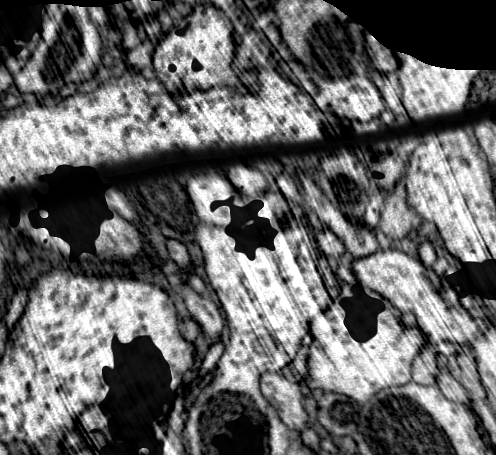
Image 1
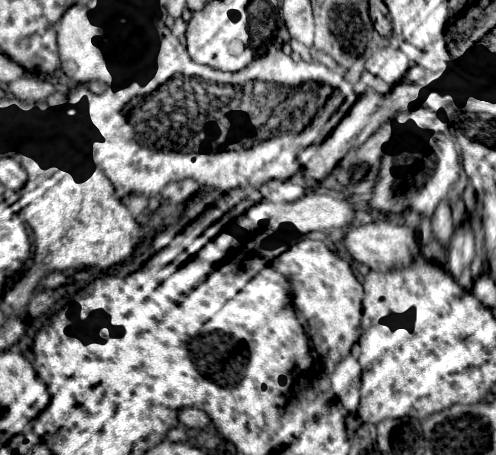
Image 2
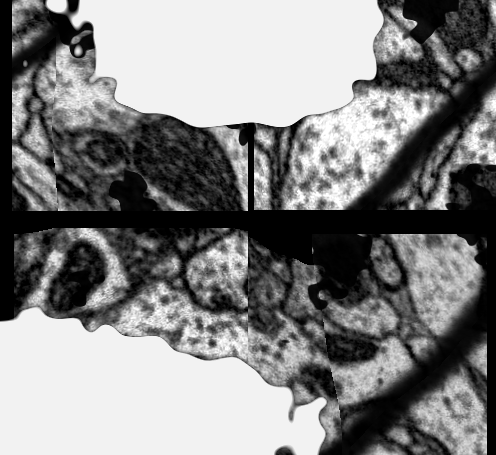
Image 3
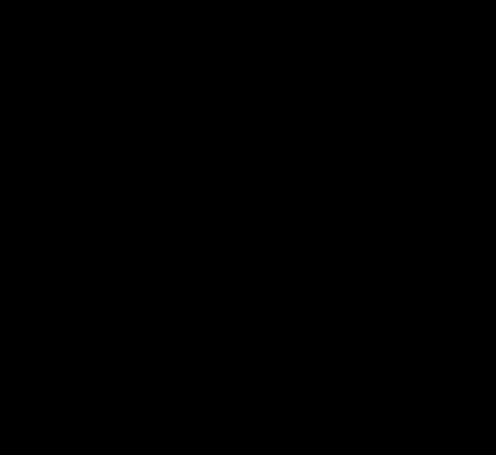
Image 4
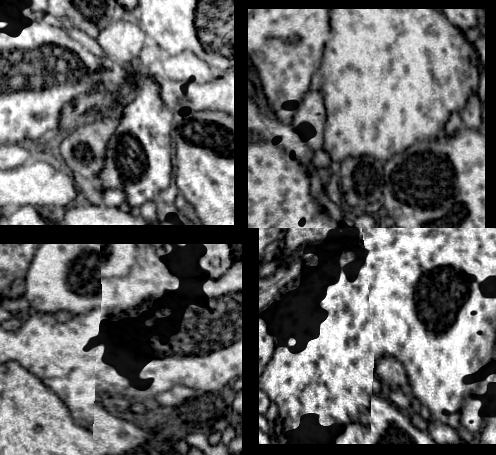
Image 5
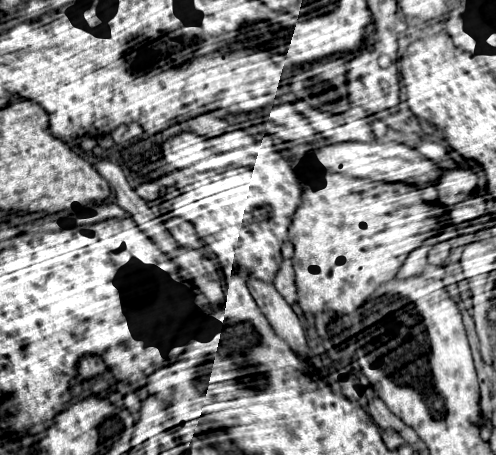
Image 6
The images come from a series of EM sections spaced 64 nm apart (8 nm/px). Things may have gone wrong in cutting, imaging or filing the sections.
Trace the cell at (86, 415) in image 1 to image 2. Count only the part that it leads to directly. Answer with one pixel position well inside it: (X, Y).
(195, 418)

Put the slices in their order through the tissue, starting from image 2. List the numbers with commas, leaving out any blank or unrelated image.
2, 5, 6, 3, 1

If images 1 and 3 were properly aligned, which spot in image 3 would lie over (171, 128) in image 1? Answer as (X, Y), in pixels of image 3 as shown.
(205, 337)

